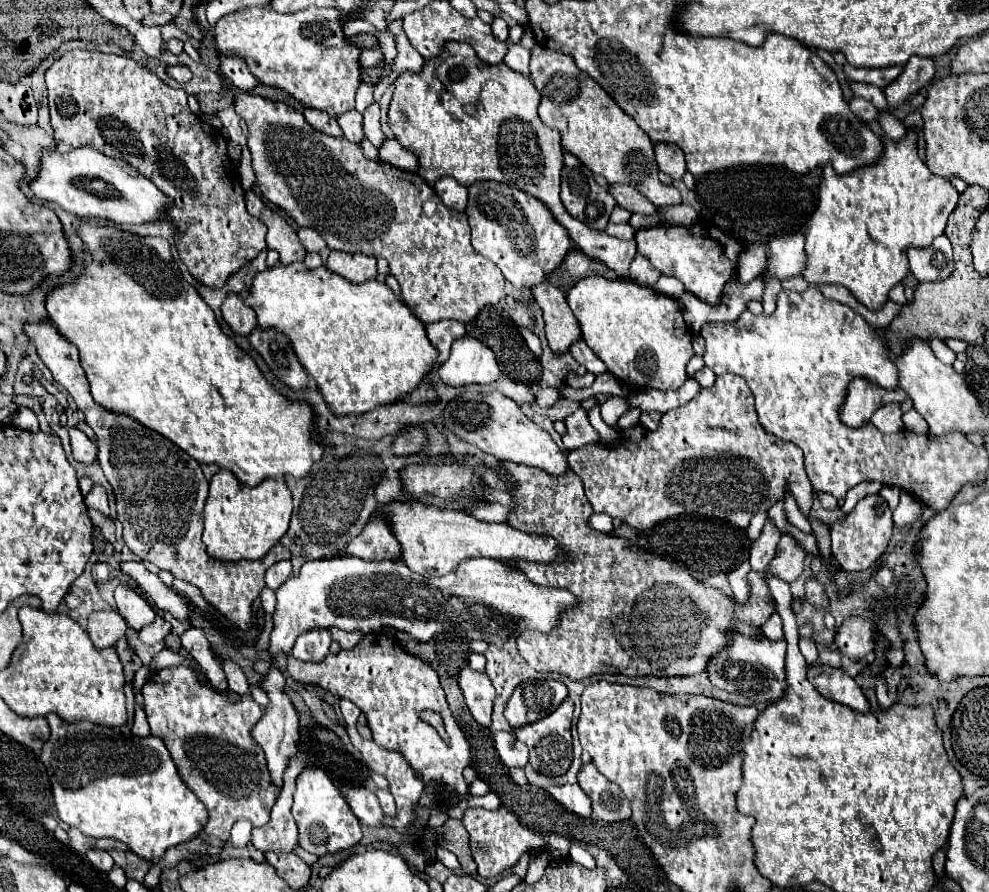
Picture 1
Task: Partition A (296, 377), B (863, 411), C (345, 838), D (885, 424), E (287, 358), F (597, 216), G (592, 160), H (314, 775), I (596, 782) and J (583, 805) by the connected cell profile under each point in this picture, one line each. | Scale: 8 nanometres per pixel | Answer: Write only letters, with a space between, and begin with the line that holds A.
A E
B
C H
D
F
G
I
J

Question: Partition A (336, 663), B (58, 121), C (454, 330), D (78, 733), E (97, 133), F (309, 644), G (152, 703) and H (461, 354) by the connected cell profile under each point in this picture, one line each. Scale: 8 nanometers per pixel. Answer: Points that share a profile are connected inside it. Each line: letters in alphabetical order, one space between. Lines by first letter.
A
B E
C
D
F
G
H

